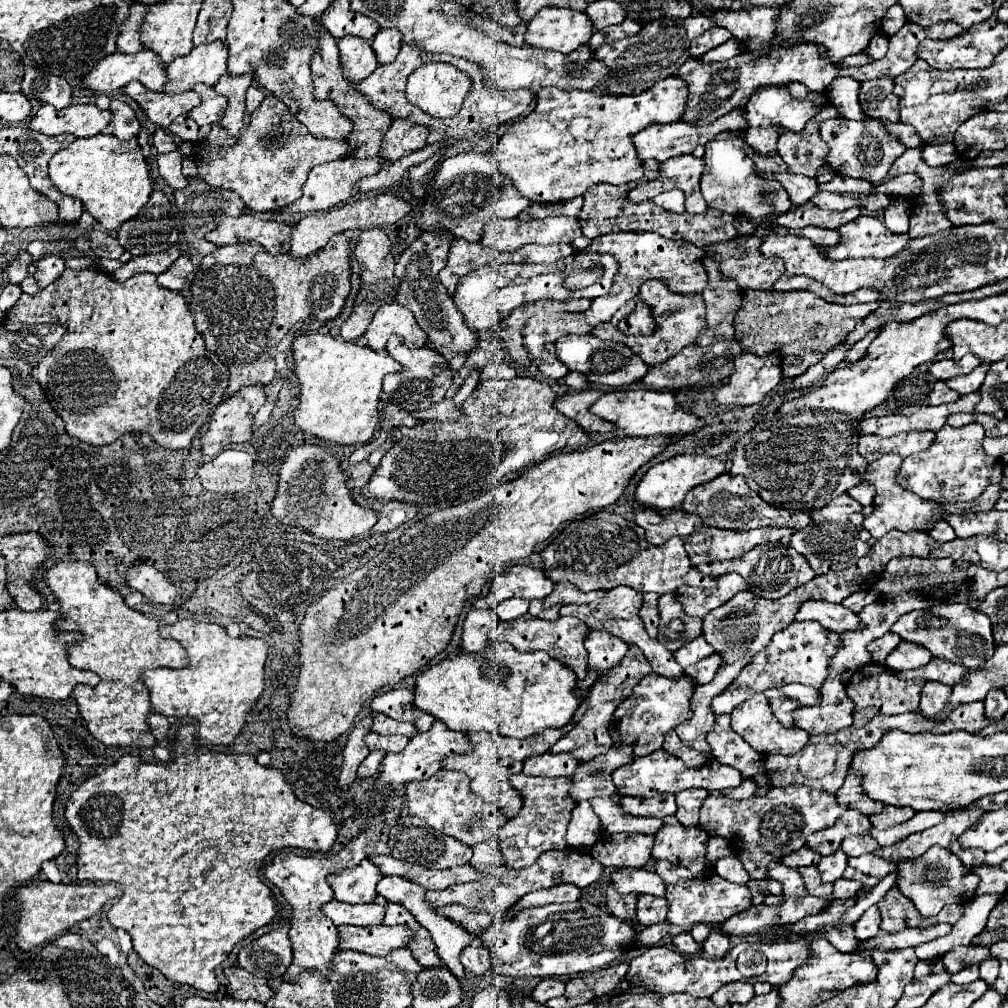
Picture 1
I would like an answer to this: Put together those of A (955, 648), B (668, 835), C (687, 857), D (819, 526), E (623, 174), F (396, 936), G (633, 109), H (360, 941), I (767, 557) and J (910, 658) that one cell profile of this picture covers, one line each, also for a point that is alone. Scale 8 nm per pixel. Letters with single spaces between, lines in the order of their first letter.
A
B C
D
E G
F H
I
J

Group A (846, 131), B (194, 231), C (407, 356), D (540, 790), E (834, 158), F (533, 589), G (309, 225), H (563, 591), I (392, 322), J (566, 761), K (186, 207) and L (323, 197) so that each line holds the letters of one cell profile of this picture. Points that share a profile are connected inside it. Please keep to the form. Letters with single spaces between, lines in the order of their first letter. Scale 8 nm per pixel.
A E
B K
C
D
F
G
H
I
J
L

